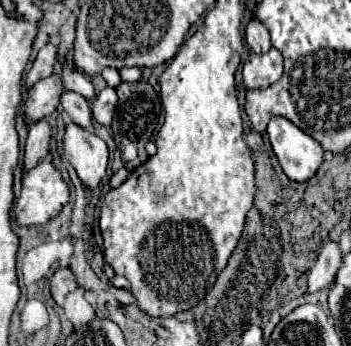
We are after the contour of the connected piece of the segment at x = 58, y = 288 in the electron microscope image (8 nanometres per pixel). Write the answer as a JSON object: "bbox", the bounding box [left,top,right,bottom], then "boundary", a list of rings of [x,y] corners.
{"bbox":[49,268,77,306],"boundary":[[[59,268],[59,270],[51,276],[49,284],[51,284],[51,296],[53,296],[53,300],[55,300],[59,306],[63,306],[65,296],[77,288],[75,278],[73,278],[73,274],[71,274],[69,268]]]}

